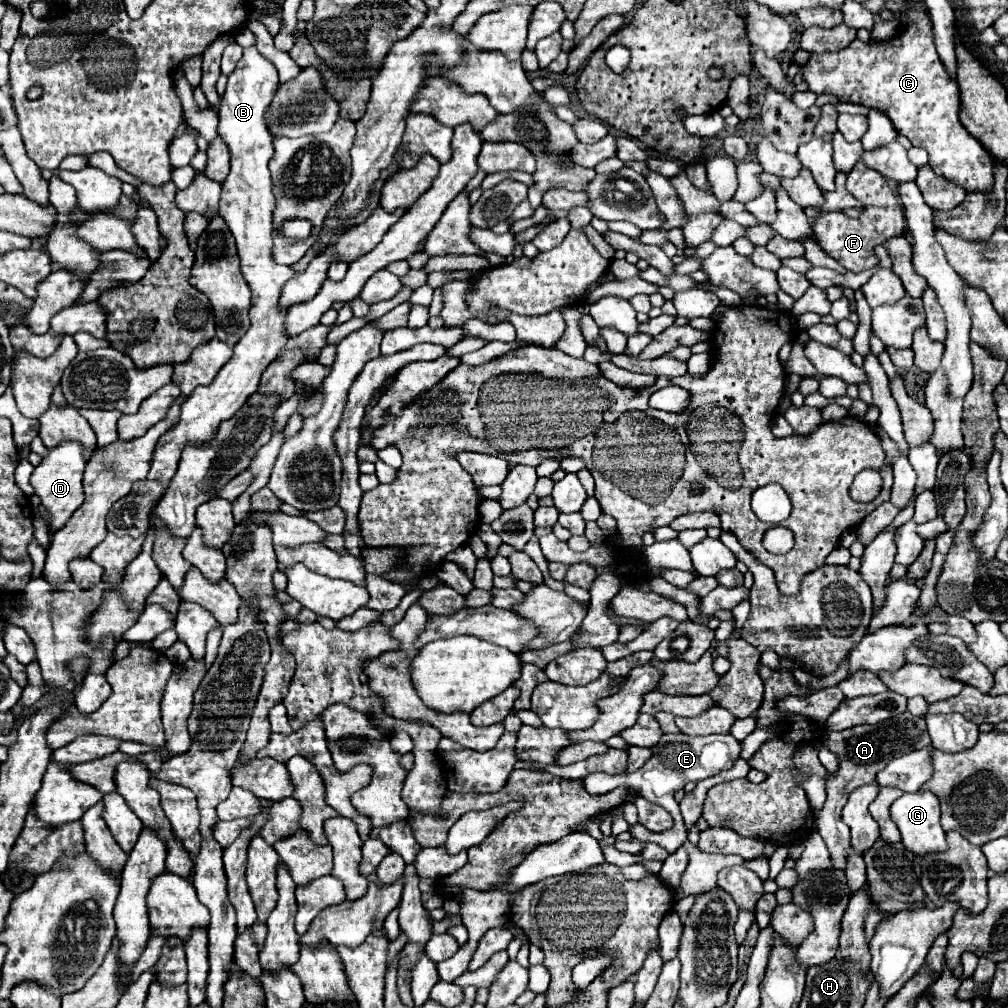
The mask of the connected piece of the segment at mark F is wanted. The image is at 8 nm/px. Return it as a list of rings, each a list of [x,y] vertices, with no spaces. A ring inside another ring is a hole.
[[[858,162],[852,168],[852,172],[848,174],[848,190],[854,192],[854,198],[864,202],[864,206],[866,206],[864,212],[858,218],[850,218],[840,212],[828,212],[828,214],[820,216],[820,220],[814,220],[812,228],[814,228],[816,242],[822,246],[822,250],[826,254],[830,254],[846,270],[860,272],[860,270],[868,270],[868,268],[878,266],[880,260],[874,254],[874,248],[894,236],[902,236],[904,226],[906,226],[906,218],[904,218],[904,210],[900,206],[900,200],[890,190],[884,176],[870,170],[868,166],[864,166],[864,162]]]

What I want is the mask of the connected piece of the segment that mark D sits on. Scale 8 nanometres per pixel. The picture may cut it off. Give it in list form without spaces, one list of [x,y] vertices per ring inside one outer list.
[[[62,442],[60,446],[52,448],[50,454],[42,458],[42,464],[36,466],[36,470],[32,472],[30,484],[34,488],[34,494],[40,498],[40,504],[44,506],[48,516],[52,516],[50,532],[60,530],[84,502],[84,492],[82,492],[84,468],[86,468],[86,460],[82,456],[82,446],[78,442]]]

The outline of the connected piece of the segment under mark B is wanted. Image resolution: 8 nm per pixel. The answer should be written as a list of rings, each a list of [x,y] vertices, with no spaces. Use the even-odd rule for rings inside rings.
[[[256,46],[246,48],[244,56],[236,64],[234,72],[228,76],[226,92],[220,100],[220,124],[218,134],[228,144],[230,150],[230,174],[222,182],[222,198],[220,198],[220,216],[228,224],[240,256],[240,266],[244,280],[252,290],[252,308],[250,308],[250,328],[242,336],[242,340],[234,346],[232,360],[220,368],[216,380],[204,388],[196,388],[190,398],[182,404],[180,422],[166,432],[154,450],[150,478],[168,486],[172,476],[176,474],[180,454],[188,444],[208,444],[216,434],[216,428],[232,418],[258,388],[262,372],[268,364],[278,356],[280,348],[286,345],[289,336],[286,334],[284,320],[286,313],[280,313],[280,292],[282,286],[294,276],[290,266],[280,266],[272,260],[272,182],[268,162],[274,154],[272,136],[264,124],[264,112],[272,102],[278,88],[278,72],[276,66],[266,60]]]

